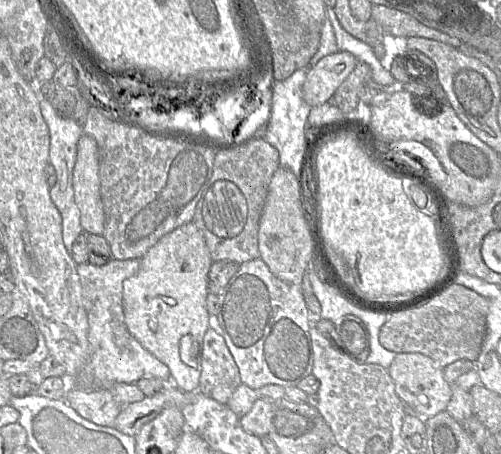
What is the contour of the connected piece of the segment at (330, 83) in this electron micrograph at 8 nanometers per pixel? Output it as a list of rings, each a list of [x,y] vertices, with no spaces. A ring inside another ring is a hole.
[[[338,51],[321,58],[306,74],[302,87],[305,102],[315,107],[330,100],[357,63],[355,56],[347,51]]]

